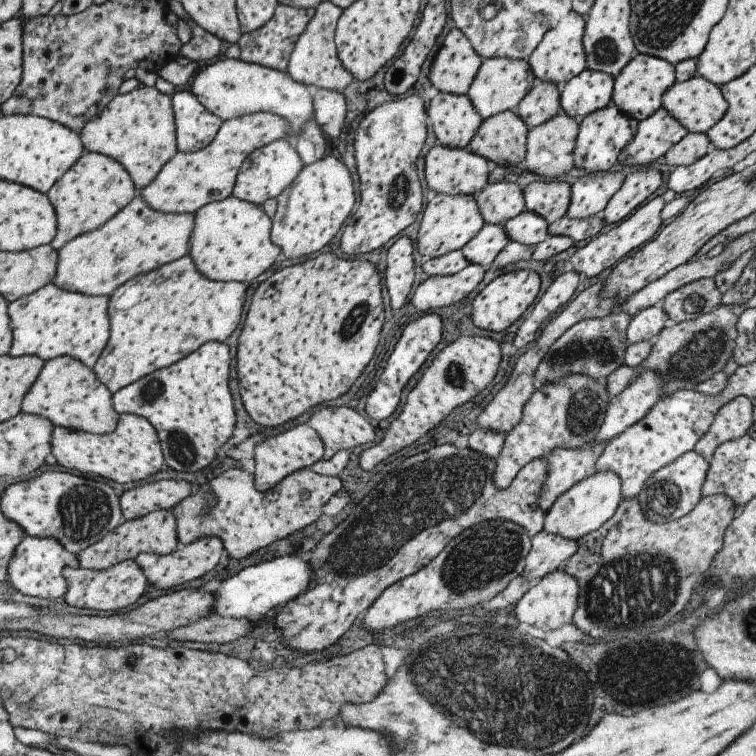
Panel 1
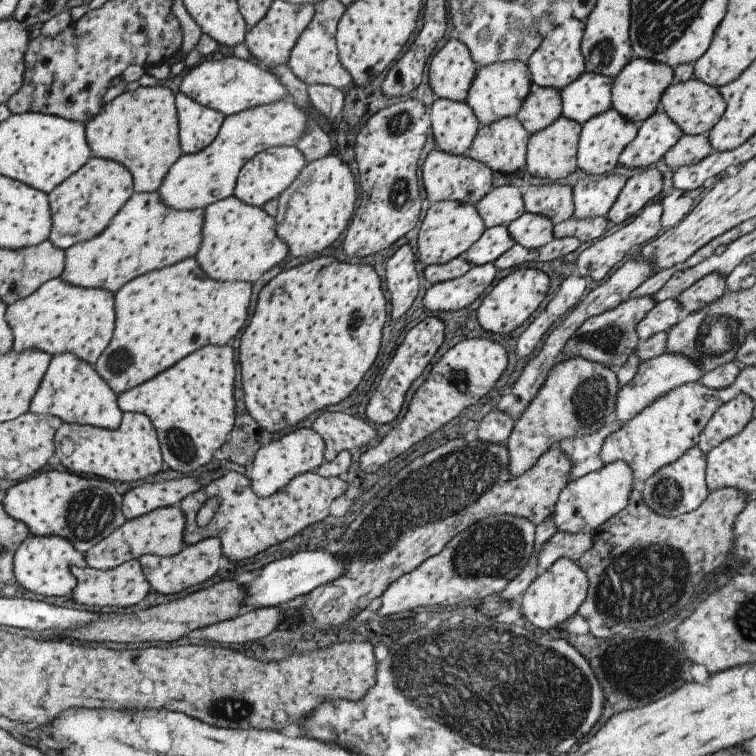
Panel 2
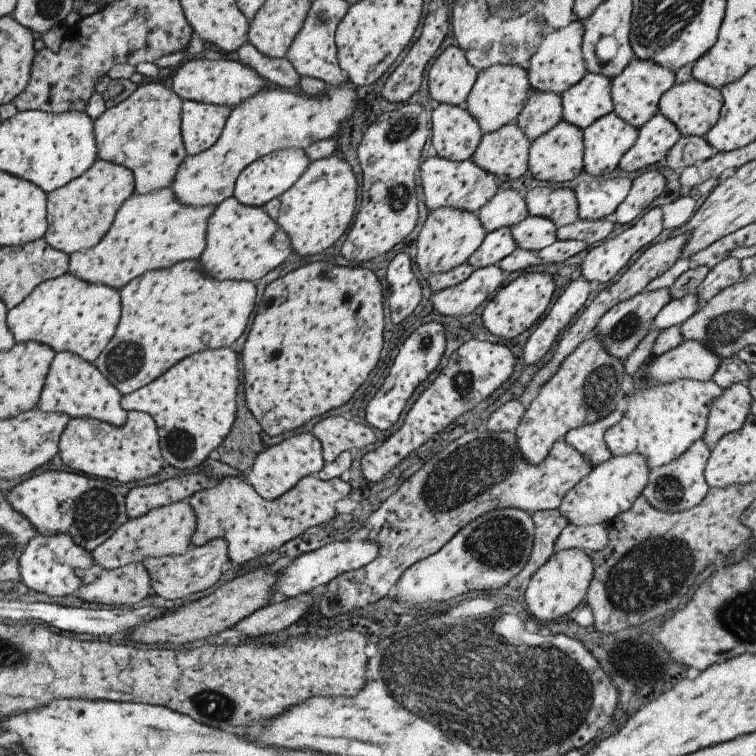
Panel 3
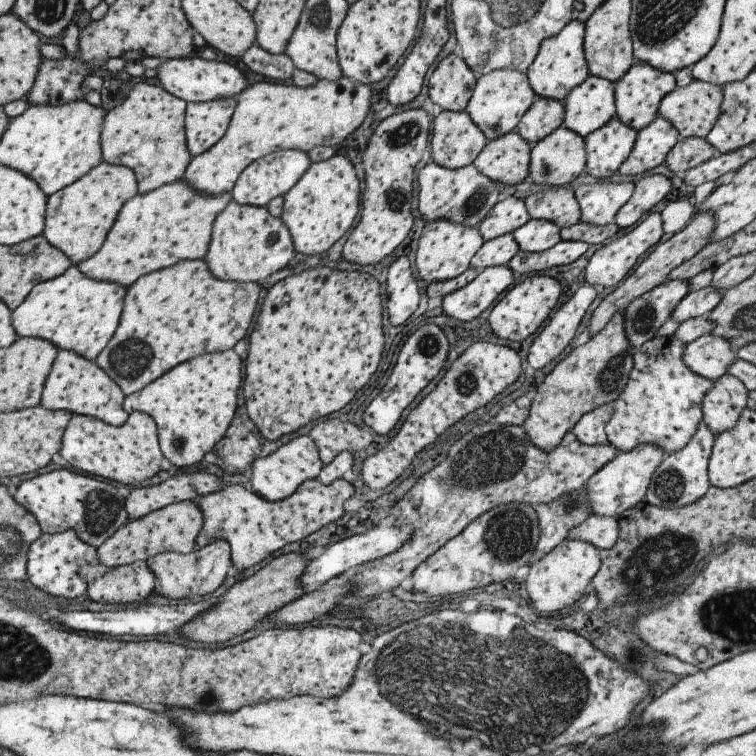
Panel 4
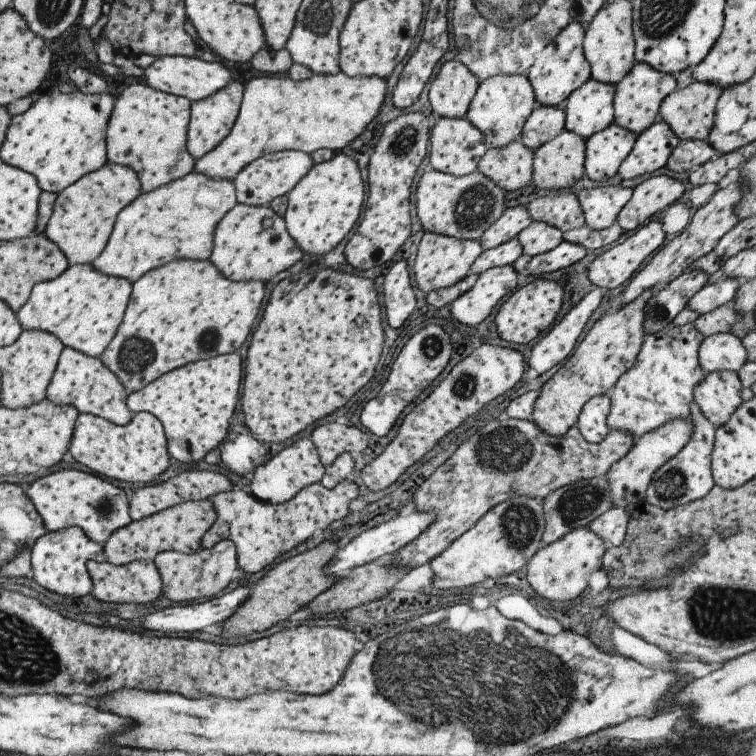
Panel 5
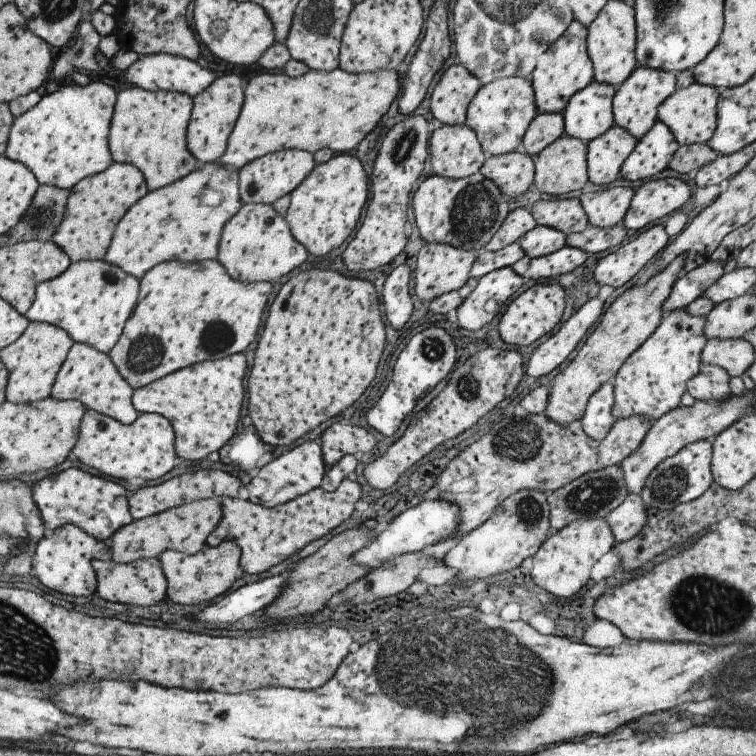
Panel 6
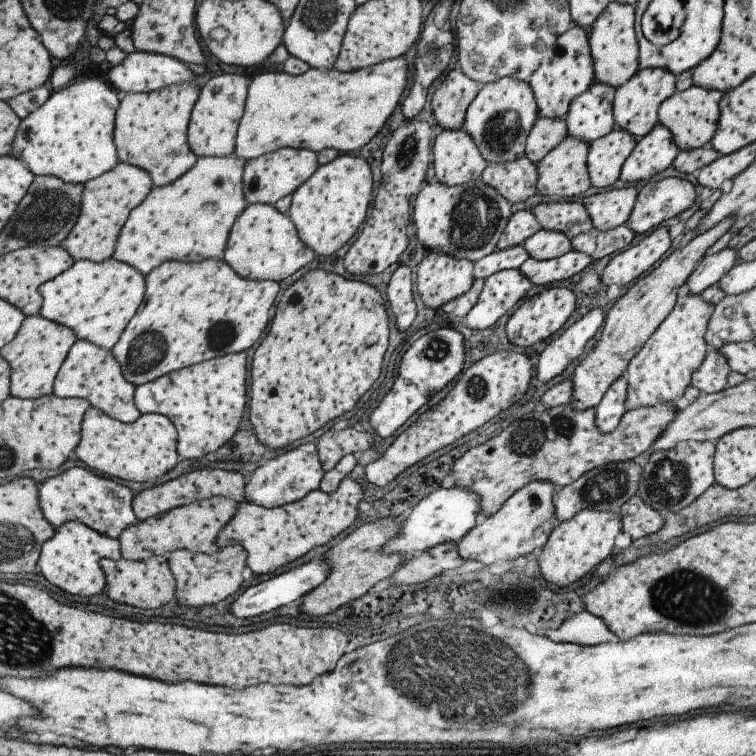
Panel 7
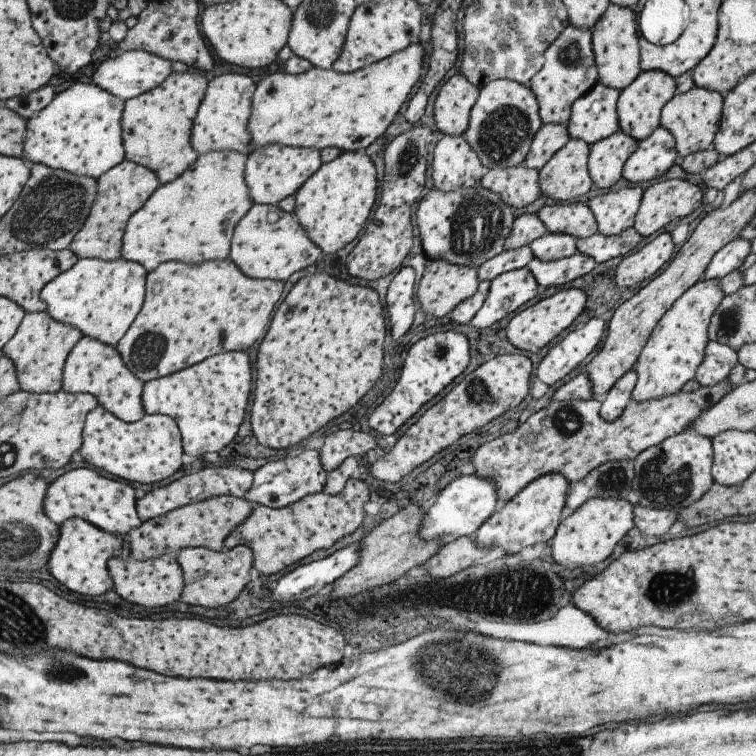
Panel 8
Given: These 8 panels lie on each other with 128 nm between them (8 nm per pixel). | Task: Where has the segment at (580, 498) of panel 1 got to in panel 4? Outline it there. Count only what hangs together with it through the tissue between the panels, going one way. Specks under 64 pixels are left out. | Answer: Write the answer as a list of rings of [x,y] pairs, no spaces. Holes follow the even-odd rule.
[[[641,444],[635,446],[633,450],[620,453],[612,460],[609,460],[593,476],[589,476],[582,486],[587,490],[587,498],[589,498],[589,506],[591,506],[591,515],[617,518],[625,510],[633,508],[637,502],[644,499],[653,472],[661,464],[665,456],[659,446]]]

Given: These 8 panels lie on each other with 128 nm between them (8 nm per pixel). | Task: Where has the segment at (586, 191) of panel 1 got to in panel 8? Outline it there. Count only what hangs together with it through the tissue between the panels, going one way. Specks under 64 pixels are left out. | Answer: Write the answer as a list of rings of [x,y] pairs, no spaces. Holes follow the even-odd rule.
[[[631,186],[588,200],[586,204],[593,213],[597,232],[611,236],[631,228],[642,194],[643,190],[639,186]]]

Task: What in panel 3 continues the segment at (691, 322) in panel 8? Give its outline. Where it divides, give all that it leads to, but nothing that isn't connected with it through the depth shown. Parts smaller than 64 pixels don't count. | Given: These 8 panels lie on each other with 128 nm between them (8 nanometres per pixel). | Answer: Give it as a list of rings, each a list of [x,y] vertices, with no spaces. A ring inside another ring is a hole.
[[[638,373],[633,376],[632,382],[631,388],[624,395],[620,406],[622,415],[619,422],[604,432],[604,441],[611,457],[634,452],[641,453],[646,458],[645,462],[648,464],[649,470],[671,462],[682,452],[685,452],[693,442],[702,438],[710,402],[717,398],[717,395],[720,395],[722,391],[712,380],[677,379],[670,383],[649,383],[646,385]]]

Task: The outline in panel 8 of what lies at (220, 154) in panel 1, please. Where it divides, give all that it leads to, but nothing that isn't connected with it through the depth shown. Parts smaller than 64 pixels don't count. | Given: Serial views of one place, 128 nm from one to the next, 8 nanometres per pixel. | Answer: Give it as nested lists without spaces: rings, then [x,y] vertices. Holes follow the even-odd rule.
[[[414,42],[409,46],[398,50],[393,54],[390,54],[387,58],[381,59],[380,61],[374,62],[369,66],[363,67],[362,69],[350,72],[350,73],[338,73],[333,69],[322,69],[319,67],[311,67],[308,71],[302,72],[301,74],[292,75],[285,72],[277,72],[277,74],[267,74],[265,78],[261,78],[259,82],[256,82],[255,92],[253,93],[250,102],[250,115],[248,118],[248,131],[250,132],[250,142],[255,145],[255,149],[267,146],[268,144],[280,144],[280,145],[291,145],[296,147],[311,147],[320,151],[325,147],[335,147],[340,151],[363,151],[375,140],[379,138],[385,128],[391,124],[393,118],[397,114],[401,104],[409,98],[409,92],[413,88],[413,84],[419,80],[421,76],[421,64],[423,64],[423,47],[418,42]]]

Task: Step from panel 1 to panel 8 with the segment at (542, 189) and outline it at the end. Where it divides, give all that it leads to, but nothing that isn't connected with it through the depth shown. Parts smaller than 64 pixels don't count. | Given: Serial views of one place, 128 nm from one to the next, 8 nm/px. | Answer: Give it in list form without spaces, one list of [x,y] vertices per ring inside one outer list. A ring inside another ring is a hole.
[[[586,203],[556,204],[544,206],[536,212],[547,233],[565,233],[576,239],[597,232],[596,222]]]

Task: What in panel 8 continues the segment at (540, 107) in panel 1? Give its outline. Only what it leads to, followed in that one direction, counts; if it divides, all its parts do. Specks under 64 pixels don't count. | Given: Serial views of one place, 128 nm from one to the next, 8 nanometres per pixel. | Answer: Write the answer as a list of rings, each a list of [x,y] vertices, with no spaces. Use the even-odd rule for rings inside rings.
[[[542,124],[534,134],[522,164],[539,170],[569,139],[566,126]]]

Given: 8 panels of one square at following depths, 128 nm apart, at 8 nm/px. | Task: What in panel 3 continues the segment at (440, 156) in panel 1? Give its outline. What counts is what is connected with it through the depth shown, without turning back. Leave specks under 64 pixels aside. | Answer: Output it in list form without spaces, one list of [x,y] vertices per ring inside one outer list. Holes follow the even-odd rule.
[[[439,157],[428,158],[419,165],[419,176],[423,190],[423,204],[428,212],[441,207],[451,207],[476,214],[497,190],[495,177],[477,168],[471,158],[461,162]]]

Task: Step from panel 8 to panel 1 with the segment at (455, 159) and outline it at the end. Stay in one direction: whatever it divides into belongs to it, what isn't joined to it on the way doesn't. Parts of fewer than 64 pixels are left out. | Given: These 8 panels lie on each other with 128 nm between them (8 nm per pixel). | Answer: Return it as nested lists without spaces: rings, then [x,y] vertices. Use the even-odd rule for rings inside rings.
[[[435,94],[429,102],[426,114],[428,124],[437,139],[436,144],[448,148],[467,148],[482,122],[466,95]]]

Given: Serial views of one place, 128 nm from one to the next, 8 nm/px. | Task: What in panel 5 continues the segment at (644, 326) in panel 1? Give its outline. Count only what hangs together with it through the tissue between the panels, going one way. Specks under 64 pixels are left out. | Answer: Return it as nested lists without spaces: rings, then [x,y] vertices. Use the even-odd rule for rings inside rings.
[[[716,276],[688,300],[687,307],[699,315],[705,314],[718,306],[730,304],[737,289],[735,277]]]

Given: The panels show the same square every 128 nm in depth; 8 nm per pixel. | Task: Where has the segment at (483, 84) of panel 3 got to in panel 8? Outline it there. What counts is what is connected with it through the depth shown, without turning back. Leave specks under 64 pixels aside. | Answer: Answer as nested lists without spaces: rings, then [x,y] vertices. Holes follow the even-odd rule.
[[[497,79],[478,89],[462,137],[484,167],[511,168],[522,164],[541,125],[537,99],[531,89],[509,79]]]

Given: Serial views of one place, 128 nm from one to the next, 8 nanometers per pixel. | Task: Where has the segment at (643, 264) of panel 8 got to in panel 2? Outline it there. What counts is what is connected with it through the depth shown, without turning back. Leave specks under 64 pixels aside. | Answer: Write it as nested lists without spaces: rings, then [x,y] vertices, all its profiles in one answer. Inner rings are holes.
[[[659,202],[648,203],[623,228],[613,232],[613,234],[609,234],[609,236],[595,240],[591,245],[587,246],[585,250],[579,253],[577,260],[575,260],[579,277],[588,281],[598,281],[606,278],[607,272],[611,270],[611,267],[615,266],[619,260],[623,260],[625,256],[629,256],[631,250],[635,250],[637,246],[645,245],[648,241],[657,237],[657,232],[662,228],[660,224],[661,212],[662,208]]]

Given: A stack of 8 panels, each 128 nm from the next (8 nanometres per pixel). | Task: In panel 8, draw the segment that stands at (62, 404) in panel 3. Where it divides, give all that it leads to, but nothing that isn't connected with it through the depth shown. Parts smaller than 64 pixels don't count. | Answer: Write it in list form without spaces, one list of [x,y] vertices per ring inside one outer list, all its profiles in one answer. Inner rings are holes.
[[[82,336],[74,344],[64,360],[61,382],[65,392],[93,395],[99,405],[126,423],[135,422],[144,415],[140,397],[144,382],[125,366],[115,347],[98,340]]]

